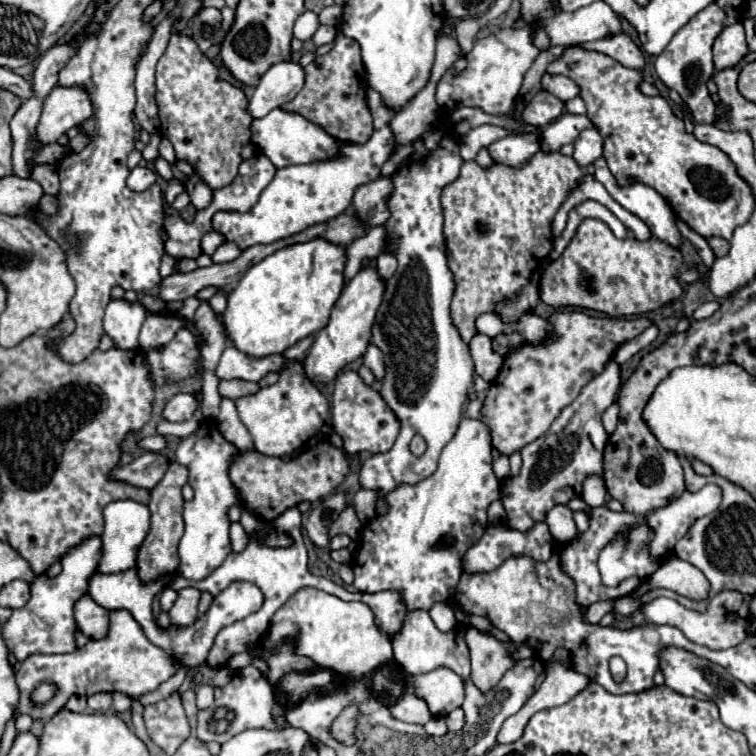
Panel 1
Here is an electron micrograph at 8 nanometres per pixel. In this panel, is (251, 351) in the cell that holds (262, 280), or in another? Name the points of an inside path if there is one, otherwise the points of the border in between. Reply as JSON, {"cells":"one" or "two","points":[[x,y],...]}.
{"cells":"one","points":[[255,349]]}

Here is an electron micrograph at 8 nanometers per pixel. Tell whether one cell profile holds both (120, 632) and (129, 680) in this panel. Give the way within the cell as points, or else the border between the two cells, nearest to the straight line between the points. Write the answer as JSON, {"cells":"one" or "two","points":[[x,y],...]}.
{"cells":"one","points":[[121,654]]}

